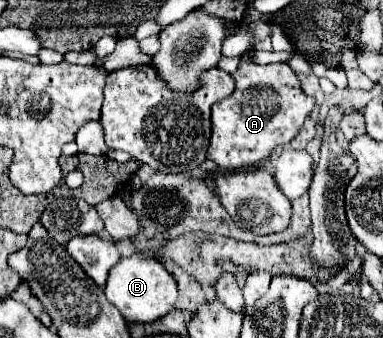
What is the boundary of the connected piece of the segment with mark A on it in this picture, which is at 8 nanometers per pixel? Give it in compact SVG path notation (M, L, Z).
M252 51L242 53L240 65L232 77L236 79L234 93L212 107L212 137L208 147L208 159L224 169L250 167L266 159L272 149L288 145L316 105L314 97L302 91L300 79L290 65L258 65L252 61Z

